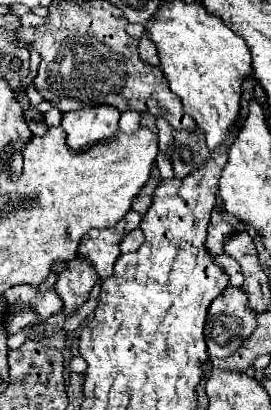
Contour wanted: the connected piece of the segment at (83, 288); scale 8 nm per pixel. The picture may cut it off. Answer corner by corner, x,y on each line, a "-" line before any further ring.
75,258
67,262
67,268
59,274
55,284
55,292
63,300
63,312
75,314
79,306
83,306
89,298
93,284
99,280
93,266
85,258

